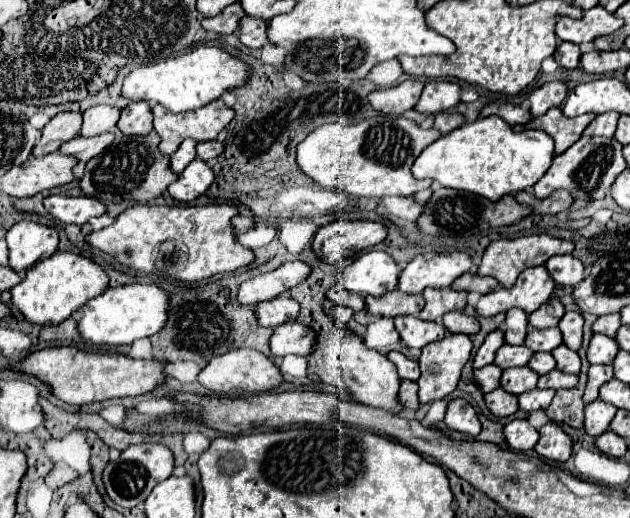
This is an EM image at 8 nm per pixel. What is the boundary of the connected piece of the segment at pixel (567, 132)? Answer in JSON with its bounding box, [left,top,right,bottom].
[526,108,594,154]

